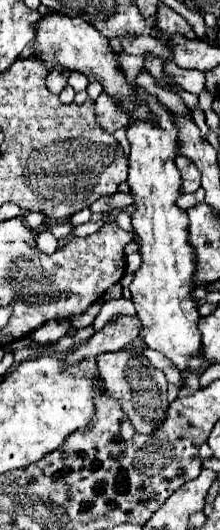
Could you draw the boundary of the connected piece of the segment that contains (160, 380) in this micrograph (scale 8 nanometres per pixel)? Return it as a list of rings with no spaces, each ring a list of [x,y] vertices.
[[[124,348],[120,352],[106,352],[96,358],[96,364],[106,394],[120,404],[122,412],[128,416],[138,434],[152,434],[156,428],[162,426],[170,406],[166,400],[166,378],[160,370],[148,364],[148,360],[142,356],[140,350]]]

